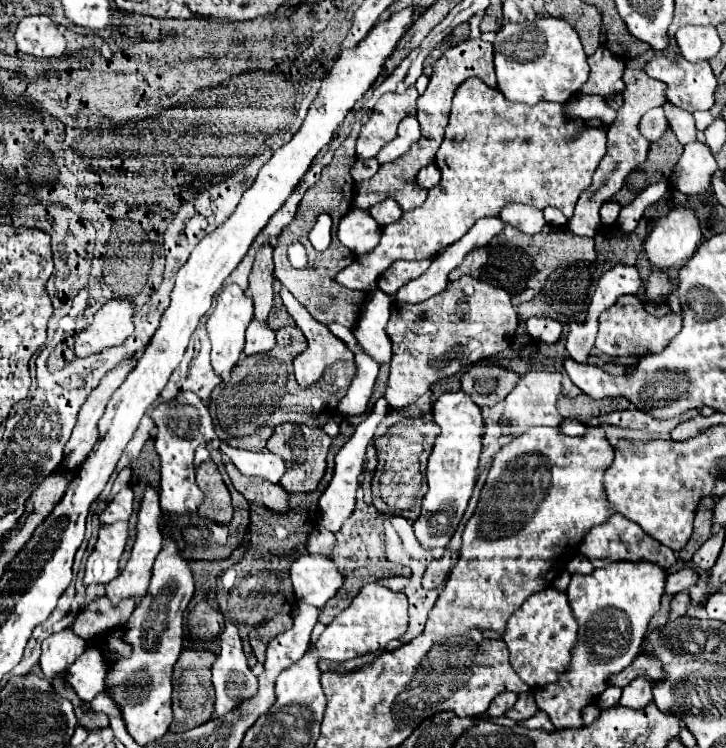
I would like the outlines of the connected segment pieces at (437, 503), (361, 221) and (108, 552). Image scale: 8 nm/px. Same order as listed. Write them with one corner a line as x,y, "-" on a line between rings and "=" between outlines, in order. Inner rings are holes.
444,393
434,403
434,423
440,427
440,435
436,437
432,455
428,459
428,493
422,499
422,513
414,521
414,531
422,547
436,549
446,547
450,541
450,529
456,531
460,523
468,499
476,487
478,465
482,453
482,437
484,437
484,417
482,409
464,393
=
350,205
348,213
342,217
337,231
340,242
356,257
372,251
380,241
382,227
372,219
372,215
356,205
=
116,521
112,525
102,525
94,551
86,561
84,587
106,585
118,577
118,563
126,549
128,523

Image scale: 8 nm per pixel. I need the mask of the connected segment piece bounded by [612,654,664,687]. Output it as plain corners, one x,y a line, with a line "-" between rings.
644,654
638,657
624,669
624,673
612,677
612,685
628,685
628,681
632,681
636,675
646,675
653,680
659,680
664,677
662,664
657,658
649,657

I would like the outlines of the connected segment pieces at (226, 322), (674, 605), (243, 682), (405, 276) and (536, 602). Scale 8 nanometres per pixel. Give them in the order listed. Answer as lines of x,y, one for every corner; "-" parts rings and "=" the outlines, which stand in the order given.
226,285
216,299
216,309
206,321
206,331
212,343
212,367
216,369
218,375
232,371
232,367
240,359
240,353
244,349
244,331
254,317
252,305
254,305
252,297
246,291
242,291
238,285
=
688,591
676,593
674,599
672,599
672,603
670,603
670,615
668,615
668,621
674,621
674,619
686,615
686,609
688,609
690,601
692,601
692,599
690,599
690,593
688,593
=
226,623
220,633
220,647
222,651
212,665
212,683
216,689
214,709
216,715
226,715
240,705
240,701
250,699
256,693
258,681
250,673
238,627
234,623
=
430,259
428,261
396,261
392,263
380,277
378,277
378,289
384,291
386,295
396,295
396,291
406,285
408,281
416,279
426,267
428,263
432,263
=
544,589
534,593
516,613
508,619
504,633
504,643
510,649
510,663
524,683
530,687
540,687
554,683
560,673
568,667
570,649
576,643
578,625
572,617
568,599
564,593
554,589

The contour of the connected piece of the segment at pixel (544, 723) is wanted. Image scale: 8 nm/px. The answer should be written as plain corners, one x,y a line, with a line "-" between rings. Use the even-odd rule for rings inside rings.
538,711
534,717
522,721
520,725
524,725
526,729
544,729
544,731
554,731
552,725
550,725
550,721
548,721
548,715
542,713
542,711

